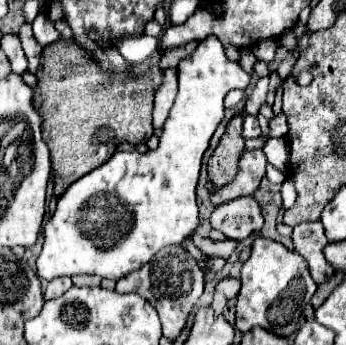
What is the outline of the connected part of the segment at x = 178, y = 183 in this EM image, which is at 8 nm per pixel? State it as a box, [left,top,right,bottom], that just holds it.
[37,36,249,280]

